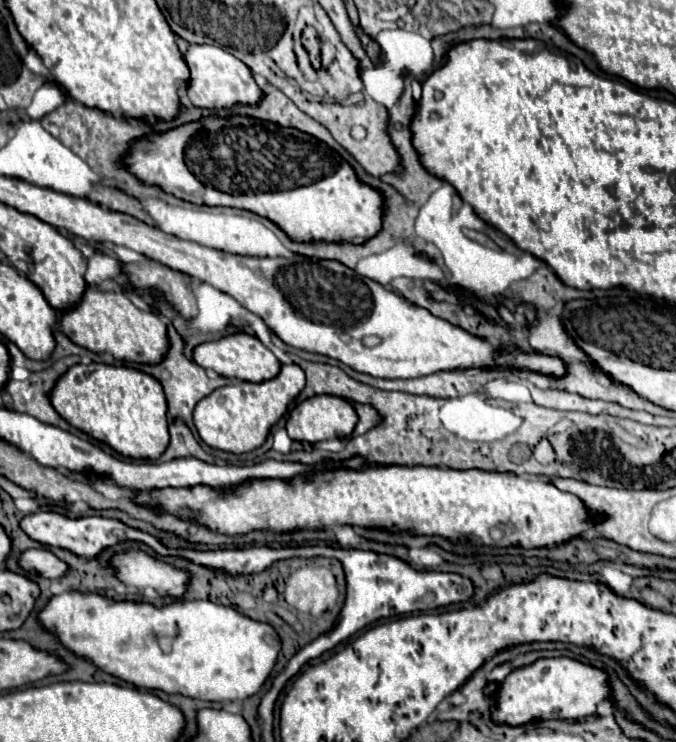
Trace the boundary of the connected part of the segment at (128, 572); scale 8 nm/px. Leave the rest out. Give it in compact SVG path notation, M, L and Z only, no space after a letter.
M142 550L124 552L112 558L112 566L116 568L116 576L122 580L122 584L138 590L152 586L164 596L180 598L188 586L188 572L164 564L160 558L152 558Z

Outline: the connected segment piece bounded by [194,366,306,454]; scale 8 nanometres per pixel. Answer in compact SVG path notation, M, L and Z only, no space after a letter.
M282 366L282 372L260 384L238 382L236 386L224 386L204 396L194 408L194 426L200 438L216 450L244 454L264 444L270 428L288 412L288 406L304 388L304 372L300 366Z

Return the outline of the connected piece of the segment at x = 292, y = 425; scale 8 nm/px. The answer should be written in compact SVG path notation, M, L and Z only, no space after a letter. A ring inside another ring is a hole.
M322 394L322 396L314 396L314 398L308 398L302 404L298 404L290 412L290 418L286 422L286 430L288 430L288 436L292 440L316 444L316 442L322 442L322 440L350 436L356 422L358 422L358 416L356 416L356 412L354 412L354 408L352 408L352 404L348 400L338 398L338 396Z

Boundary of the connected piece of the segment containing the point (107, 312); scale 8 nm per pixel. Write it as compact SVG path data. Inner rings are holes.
M88 286L76 308L60 314L58 328L66 332L74 344L96 354L108 352L122 362L156 364L156 360L164 356L164 348L168 348L166 324L154 312L140 310L124 292L100 292L94 286Z

